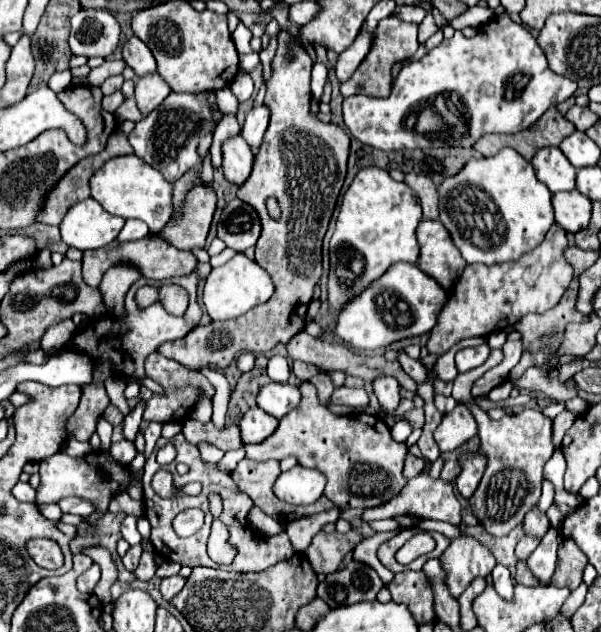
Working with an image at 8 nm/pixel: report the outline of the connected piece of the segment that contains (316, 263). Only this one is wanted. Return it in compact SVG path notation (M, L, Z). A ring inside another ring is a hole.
M281 30L279 48L273 60L273 76L267 82L265 94L265 106L271 112L271 124L265 132L259 154L255 156L249 180L237 190L237 198L251 204L259 212L263 230L255 246L255 260L271 276L275 294L265 304L259 304L239 318L195 326L187 336L169 340L157 348L159 354L173 358L193 370L199 370L205 364L227 366L241 352L269 352L277 342L289 342L301 330L313 286L321 278L321 242L347 176L351 140L337 124L323 124L311 116L309 80L313 60L301 48L295 48L293 60L285 60L285 50L291 40L293 34ZM267 196L275 196L279 200L279 220L269 218L265 210ZM301 304L303 318L297 312Z

